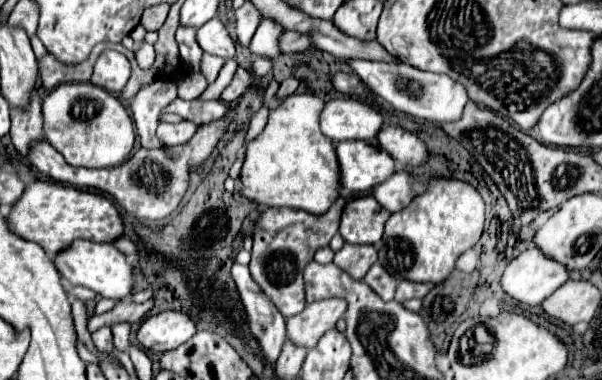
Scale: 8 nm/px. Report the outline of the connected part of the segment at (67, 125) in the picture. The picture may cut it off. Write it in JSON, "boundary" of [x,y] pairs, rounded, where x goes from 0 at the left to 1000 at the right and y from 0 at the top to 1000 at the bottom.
{"boundary":[[[100,221],[73,263],[73,363],[126,442],[189,442],[213,421],[223,384],[223,326],[203,268],[183,242],[143,221]]]}

